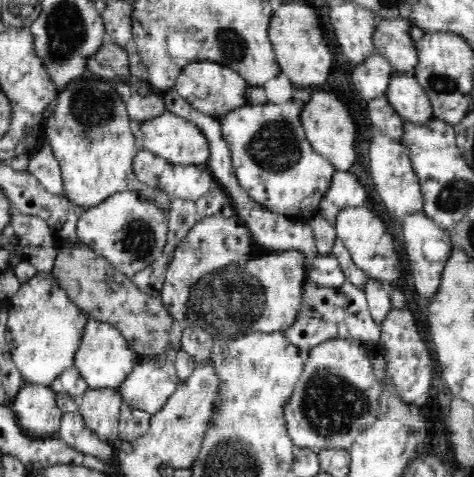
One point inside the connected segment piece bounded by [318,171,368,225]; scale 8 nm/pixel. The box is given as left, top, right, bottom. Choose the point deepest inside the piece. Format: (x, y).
(345, 190)

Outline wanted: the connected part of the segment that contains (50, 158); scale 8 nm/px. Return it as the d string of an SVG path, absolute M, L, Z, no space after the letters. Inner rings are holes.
M46 139L42 148L29 156L27 170L47 191L58 196L64 195L60 165Z

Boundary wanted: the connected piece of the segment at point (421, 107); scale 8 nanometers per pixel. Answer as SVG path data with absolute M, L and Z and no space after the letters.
M394 70L384 94L403 120L422 124L434 118L429 96L413 74Z

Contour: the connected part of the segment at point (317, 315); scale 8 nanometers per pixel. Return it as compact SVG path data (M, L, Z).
M305 282L302 294L302 307L297 320L292 327L283 332L283 336L298 350L304 358L312 348L327 341L345 339L348 341L364 341L366 343L379 342L381 326L373 319L367 304L365 290L350 282L339 288L320 288L316 284Z

